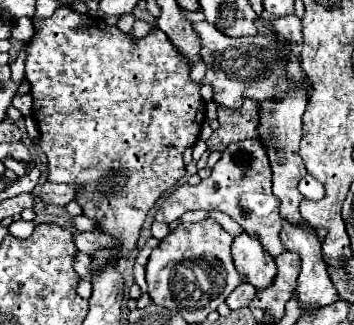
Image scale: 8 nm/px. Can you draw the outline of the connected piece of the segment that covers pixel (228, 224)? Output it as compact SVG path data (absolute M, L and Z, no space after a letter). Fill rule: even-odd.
M210 210L208 214L210 214L210 218L214 218L214 220L216 220L216 222L226 230L226 232L230 232L232 236L238 236L238 234L240 234L240 230L242 230L242 228L240 228L240 226L238 226L238 222L234 222L228 214L214 212L214 210Z

